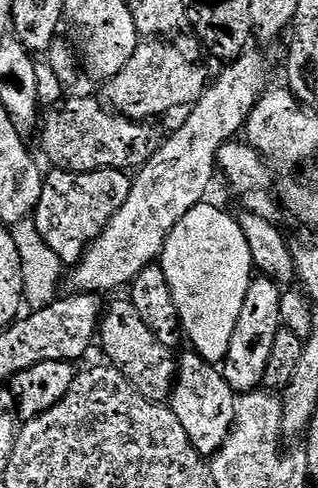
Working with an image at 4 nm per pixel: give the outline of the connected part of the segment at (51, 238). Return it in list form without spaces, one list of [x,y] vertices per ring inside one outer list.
[[[54,169],[45,176],[42,196],[32,222],[38,226],[40,237],[63,265],[77,264],[87,247],[100,237],[100,233],[112,221],[114,214],[128,201],[131,176],[122,169],[99,169],[85,173],[71,173],[66,169]]]

